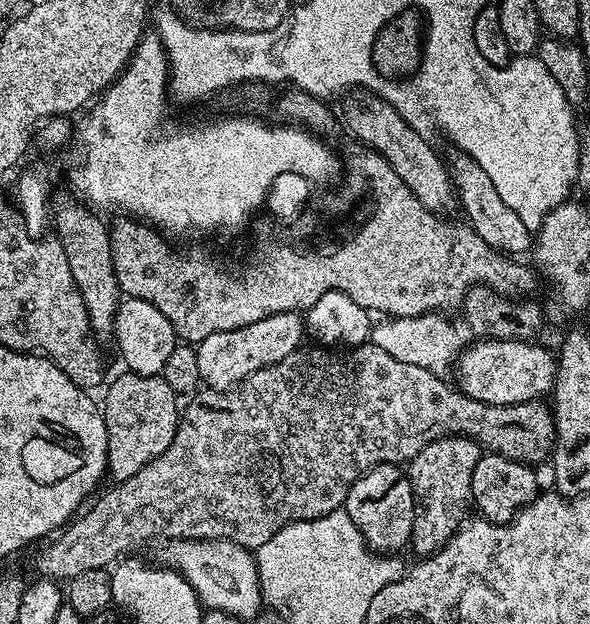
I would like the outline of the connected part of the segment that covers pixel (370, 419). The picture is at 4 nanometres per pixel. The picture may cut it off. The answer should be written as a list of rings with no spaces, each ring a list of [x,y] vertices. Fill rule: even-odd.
[[[373,344],[357,346],[351,352],[337,352],[332,348],[316,349],[320,350],[307,350],[307,348],[295,350],[290,356],[286,356],[286,360],[254,372],[245,382],[231,390],[221,392],[207,388],[201,389],[192,400],[196,402],[190,403],[186,408],[183,407],[180,420],[176,424],[176,435],[170,444],[170,448],[166,448],[166,452],[162,456],[150,460],[150,464],[146,464],[146,468],[142,468],[142,472],[134,472],[134,476],[130,476],[130,480],[111,485],[111,489],[106,491],[92,507],[89,505],[83,511],[83,514],[85,513],[84,518],[77,517],[63,527],[58,534],[60,539],[41,552],[40,559],[36,562],[37,568],[40,569],[39,573],[53,580],[69,580],[81,575],[82,572],[111,567],[113,563],[127,555],[124,554],[127,550],[132,550],[135,546],[142,545],[143,542],[152,542],[155,538],[160,538],[159,540],[209,538],[210,540],[219,540],[219,542],[233,542],[254,552],[259,546],[266,544],[266,540],[270,540],[270,536],[274,536],[290,524],[321,518],[330,512],[341,509],[345,500],[348,499],[350,488],[367,470],[385,464],[411,463],[412,459],[416,458],[424,448],[440,438],[453,436],[470,438],[473,442],[480,443],[485,451],[501,454],[514,462],[525,464],[537,464],[536,462],[542,461],[543,458],[545,461],[554,450],[556,420],[553,411],[549,407],[547,410],[543,406],[545,404],[543,401],[523,402],[513,406],[487,406],[478,400],[467,398],[465,394],[460,393],[459,389],[452,387],[451,390],[444,383],[445,379],[441,375],[415,364],[402,363],[401,360],[394,359],[392,355],[387,355],[382,348]]]

